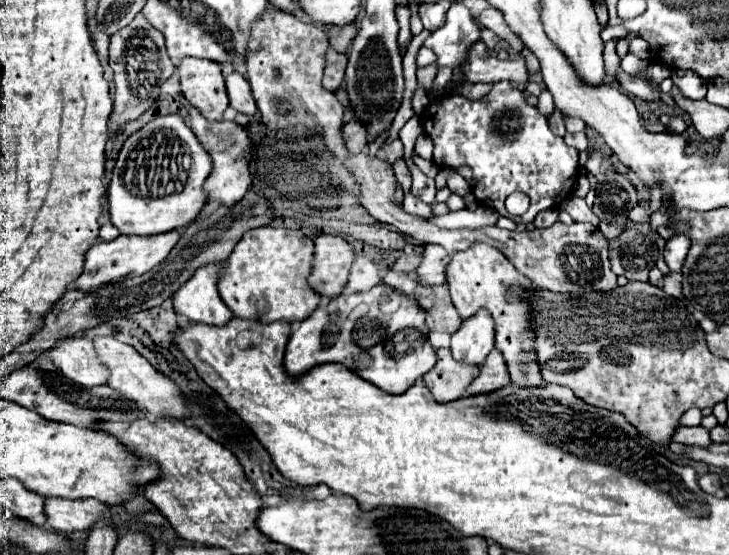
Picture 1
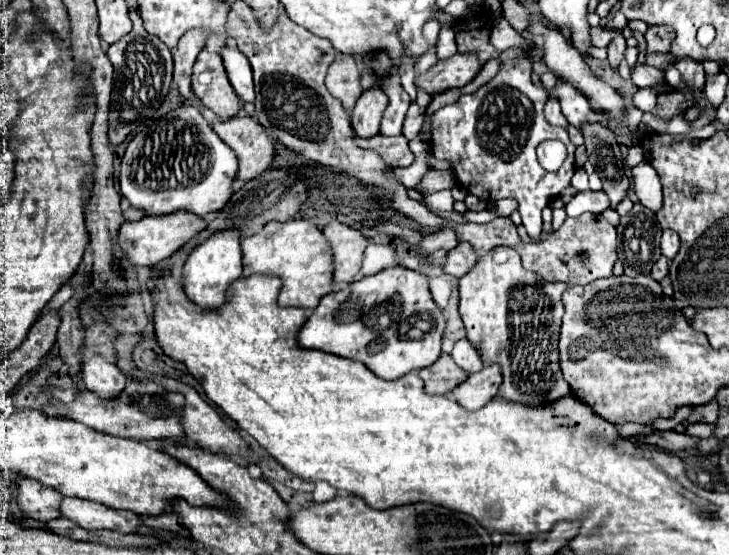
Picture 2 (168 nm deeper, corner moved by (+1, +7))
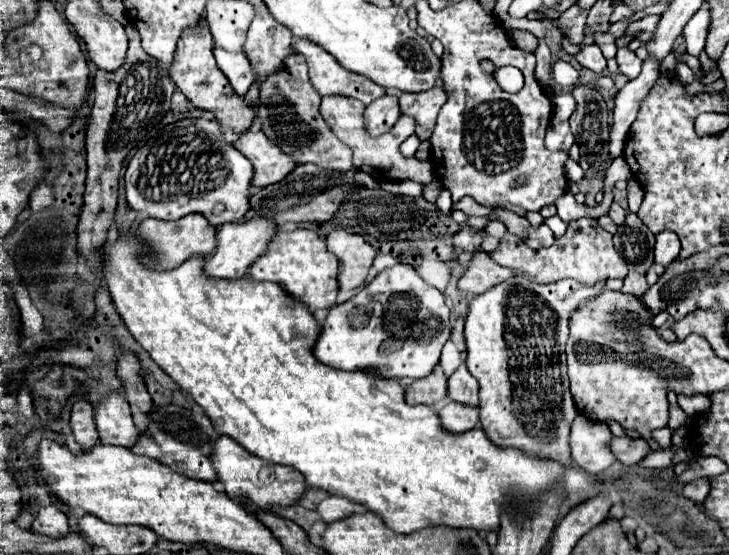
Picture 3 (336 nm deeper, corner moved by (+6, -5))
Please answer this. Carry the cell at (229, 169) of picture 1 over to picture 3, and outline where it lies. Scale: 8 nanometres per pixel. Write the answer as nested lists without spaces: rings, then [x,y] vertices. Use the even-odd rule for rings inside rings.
[[[243,132],[233,142],[233,146],[253,164],[255,174],[251,186],[257,188],[283,180],[295,166],[295,162],[275,144],[271,144],[267,136],[263,136],[263,132]]]

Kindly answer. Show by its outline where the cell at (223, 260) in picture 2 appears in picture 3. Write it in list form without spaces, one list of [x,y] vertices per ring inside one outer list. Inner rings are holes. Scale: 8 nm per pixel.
[[[251,220],[251,222],[239,222],[239,224],[223,224],[217,228],[217,248],[213,254],[205,256],[203,272],[209,278],[215,280],[237,280],[245,276],[247,266],[253,264],[255,258],[259,258],[267,244],[271,242],[271,236],[277,232],[275,224],[271,220]]]

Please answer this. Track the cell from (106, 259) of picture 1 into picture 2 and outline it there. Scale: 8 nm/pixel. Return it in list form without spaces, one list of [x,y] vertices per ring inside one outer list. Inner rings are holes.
[[[176,212],[174,216],[146,216],[138,222],[124,222],[118,234],[118,244],[126,252],[134,266],[156,266],[160,260],[172,256],[176,248],[182,248],[196,232],[204,230],[206,220],[192,216],[192,212]]]

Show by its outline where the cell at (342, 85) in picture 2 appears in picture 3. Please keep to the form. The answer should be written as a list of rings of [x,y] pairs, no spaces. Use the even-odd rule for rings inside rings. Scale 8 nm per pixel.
[[[323,96],[321,98],[321,116],[323,116],[323,120],[327,120],[329,128],[337,134],[337,138],[353,150],[355,168],[371,174],[379,182],[383,182],[383,180],[413,180],[423,186],[431,184],[437,178],[433,164],[429,160],[423,162],[417,158],[405,158],[399,152],[399,144],[415,132],[415,122],[409,116],[401,116],[395,122],[395,126],[391,128],[391,132],[381,134],[377,138],[373,138],[373,136],[369,138],[365,132],[365,126],[363,126],[363,110],[365,110],[365,104],[355,98],[347,98],[347,96]]]

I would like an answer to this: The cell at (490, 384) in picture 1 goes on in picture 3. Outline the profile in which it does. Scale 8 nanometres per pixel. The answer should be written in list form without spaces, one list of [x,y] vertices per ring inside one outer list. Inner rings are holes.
[[[447,402],[439,410],[439,418],[443,428],[449,428],[455,434],[467,432],[477,426],[479,422],[479,406],[469,406],[469,404],[457,404],[457,402]]]

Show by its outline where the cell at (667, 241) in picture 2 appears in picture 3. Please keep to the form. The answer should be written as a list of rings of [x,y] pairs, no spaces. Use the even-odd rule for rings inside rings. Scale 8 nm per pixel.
[[[659,232],[657,234],[657,244],[655,244],[655,262],[661,266],[669,266],[677,256],[679,256],[681,244],[677,234],[673,232]]]

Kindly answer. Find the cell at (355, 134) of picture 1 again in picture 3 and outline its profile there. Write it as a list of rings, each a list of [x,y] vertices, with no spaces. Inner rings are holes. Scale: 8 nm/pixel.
[[[385,94],[365,108],[365,114],[363,114],[365,130],[369,136],[381,136],[391,130],[391,126],[397,122],[399,116],[401,112],[399,112],[397,96]]]

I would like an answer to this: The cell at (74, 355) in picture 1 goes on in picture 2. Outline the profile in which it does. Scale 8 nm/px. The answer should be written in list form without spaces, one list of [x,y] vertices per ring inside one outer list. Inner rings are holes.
[[[100,354],[84,356],[82,364],[82,378],[84,378],[84,388],[100,396],[102,400],[112,400],[120,396],[120,392],[126,388],[128,378],[120,372],[116,364],[106,362]]]

